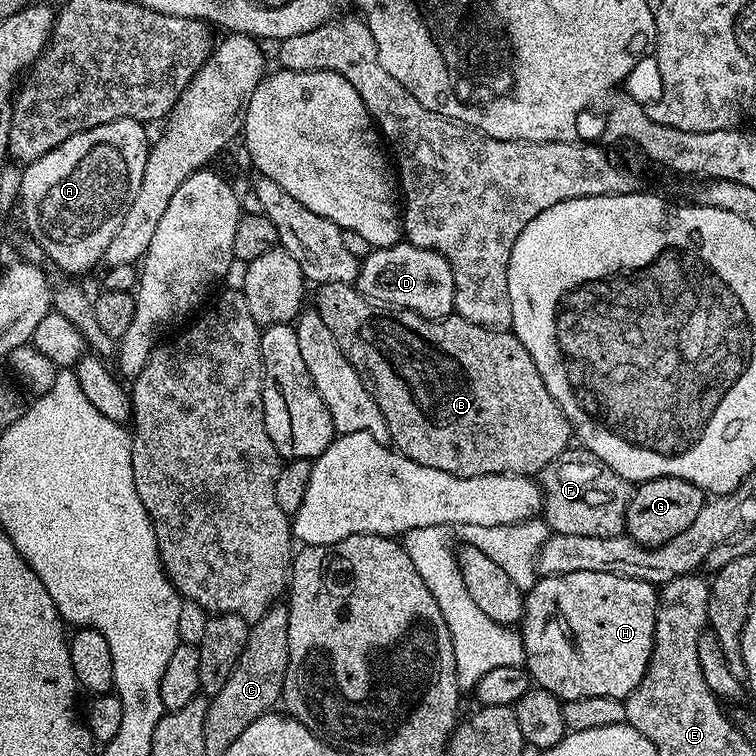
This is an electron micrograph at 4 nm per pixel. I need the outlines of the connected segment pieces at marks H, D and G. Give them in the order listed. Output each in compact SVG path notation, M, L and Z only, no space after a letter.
M579 572L540 576L524 597L522 635L524 663L535 687L545 688L561 701L574 698L618 698L624 700L642 682L652 657L656 625L657 589L644 580L618 574Z
M407 242L372 248L369 253L360 260L360 273L354 285L367 300L392 310L417 312L427 320L442 320L453 315L456 306L454 274L442 254Z
M663 476L637 483L624 519L627 535L640 544L646 545L647 548L662 546L670 542L670 538L678 538L678 534L687 530L690 522L698 518L705 503L706 493L682 478Z

